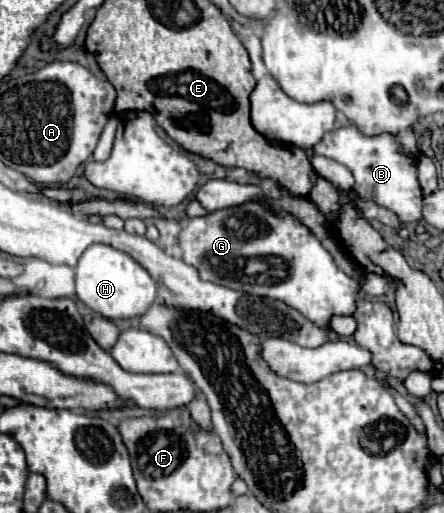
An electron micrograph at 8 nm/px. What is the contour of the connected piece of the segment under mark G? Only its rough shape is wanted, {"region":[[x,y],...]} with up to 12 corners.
{"region":[[259,202],[191,218],[203,280],[283,300],[317,326],[359,282]]}

